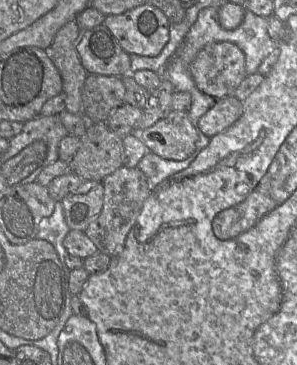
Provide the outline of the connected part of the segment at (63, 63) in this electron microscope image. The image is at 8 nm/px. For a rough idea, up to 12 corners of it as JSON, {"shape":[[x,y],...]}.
{"shape":[[77,21],[48,49],[62,77],[65,110],[83,114],[88,75],[76,50]]}

